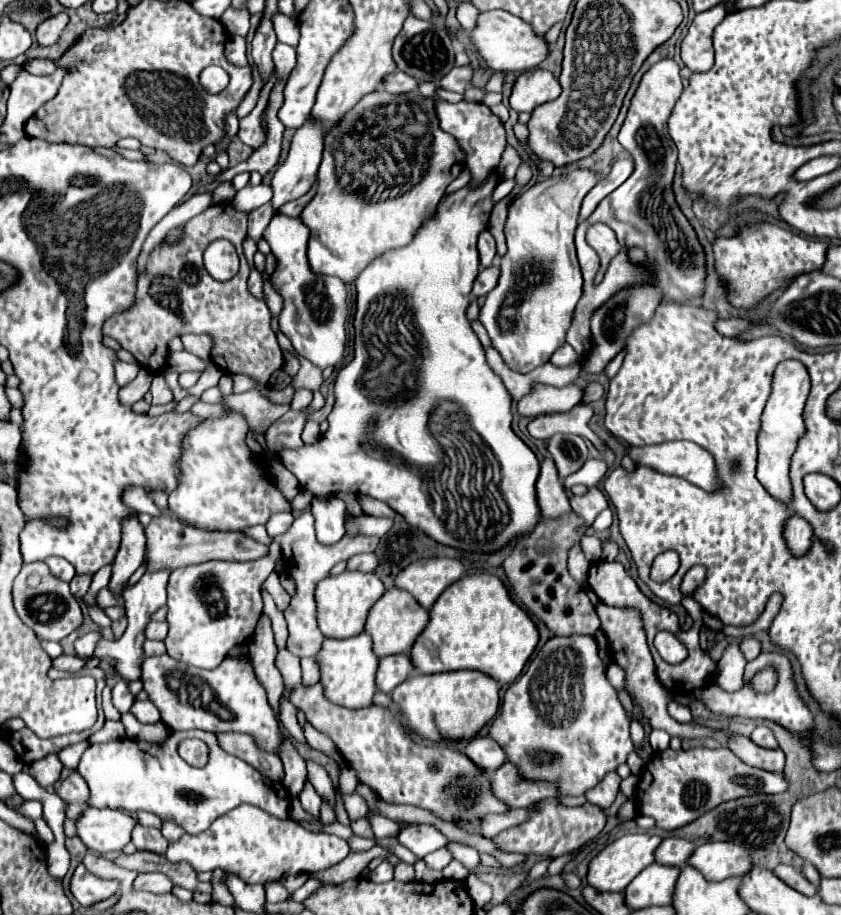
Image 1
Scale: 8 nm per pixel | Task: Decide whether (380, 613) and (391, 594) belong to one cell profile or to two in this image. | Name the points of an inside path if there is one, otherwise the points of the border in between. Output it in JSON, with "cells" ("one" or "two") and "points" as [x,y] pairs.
{"cells":"one","points":[[384,604]]}

